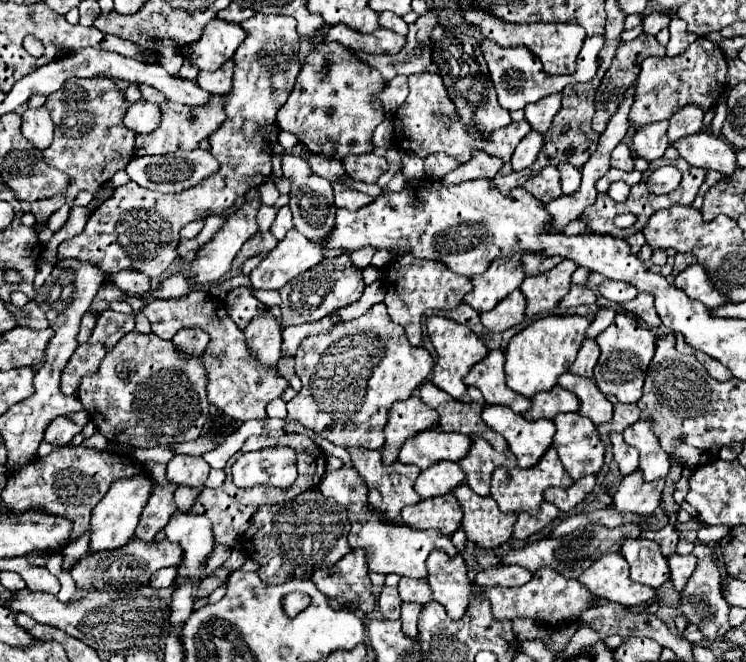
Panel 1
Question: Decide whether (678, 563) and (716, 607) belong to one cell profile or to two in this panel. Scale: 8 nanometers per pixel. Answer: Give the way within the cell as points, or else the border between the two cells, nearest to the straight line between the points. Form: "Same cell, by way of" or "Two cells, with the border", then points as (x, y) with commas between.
Two cells, with the border (681, 593), (686, 588), (686, 585), (688, 584), (688, 579), (690, 579), (690, 577), (694, 574), (694, 571), (697, 567), (697, 559), (692, 554)

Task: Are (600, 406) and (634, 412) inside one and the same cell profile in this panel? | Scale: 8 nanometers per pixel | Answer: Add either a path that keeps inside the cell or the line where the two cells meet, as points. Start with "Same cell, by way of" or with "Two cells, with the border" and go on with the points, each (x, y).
Two cells, with the border (597, 426), (612, 420), (613, 405), (612, 403), (610, 403), (609, 397)

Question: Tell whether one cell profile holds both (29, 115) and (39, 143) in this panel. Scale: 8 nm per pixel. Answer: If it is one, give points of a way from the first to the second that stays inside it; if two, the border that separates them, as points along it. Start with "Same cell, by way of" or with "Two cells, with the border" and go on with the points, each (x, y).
Same cell, by way of (30, 130)

